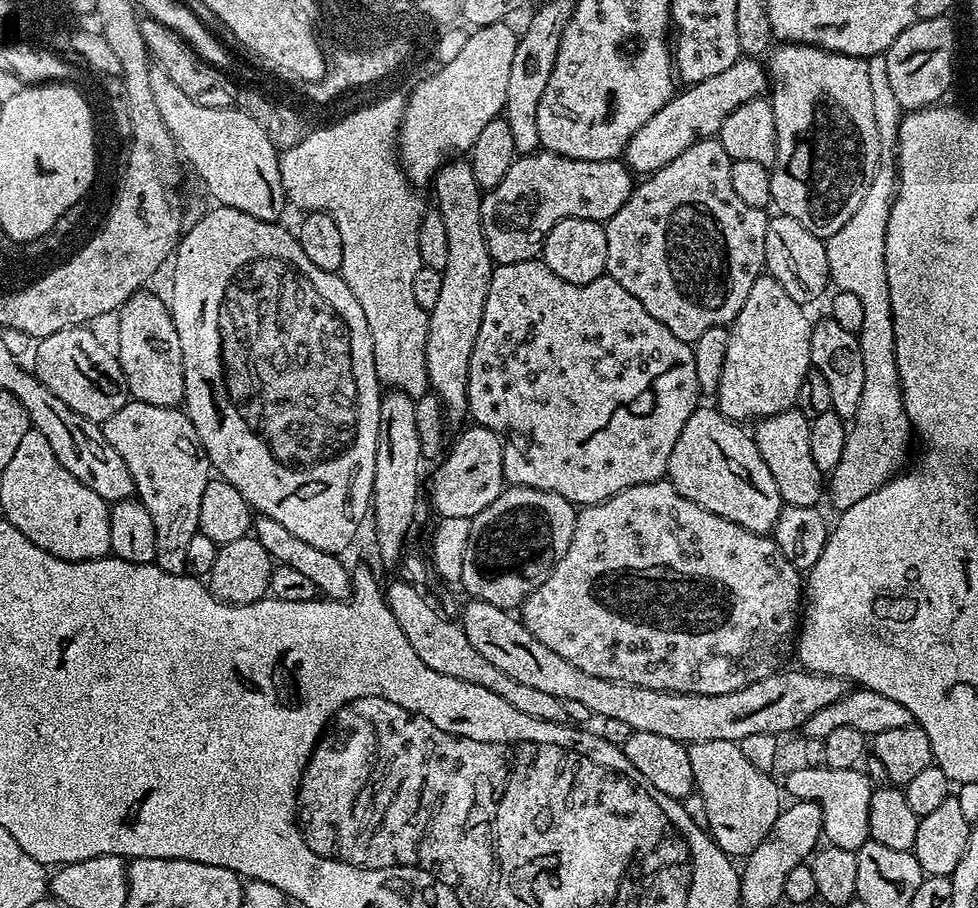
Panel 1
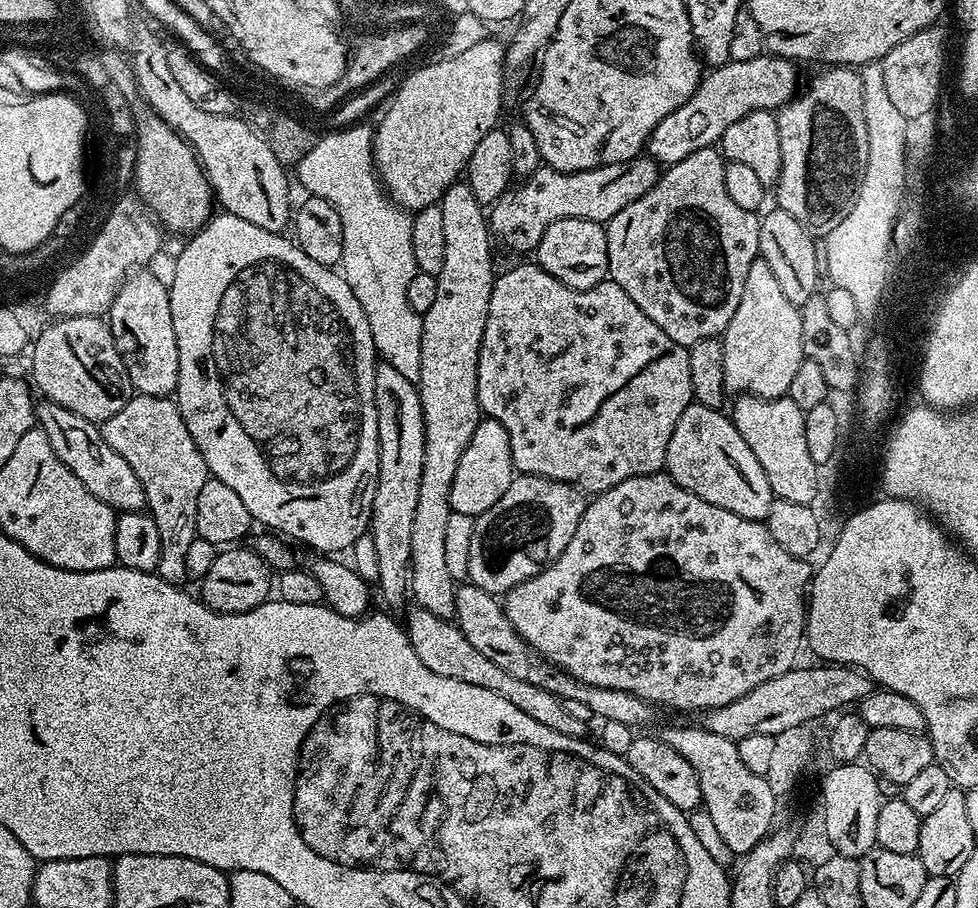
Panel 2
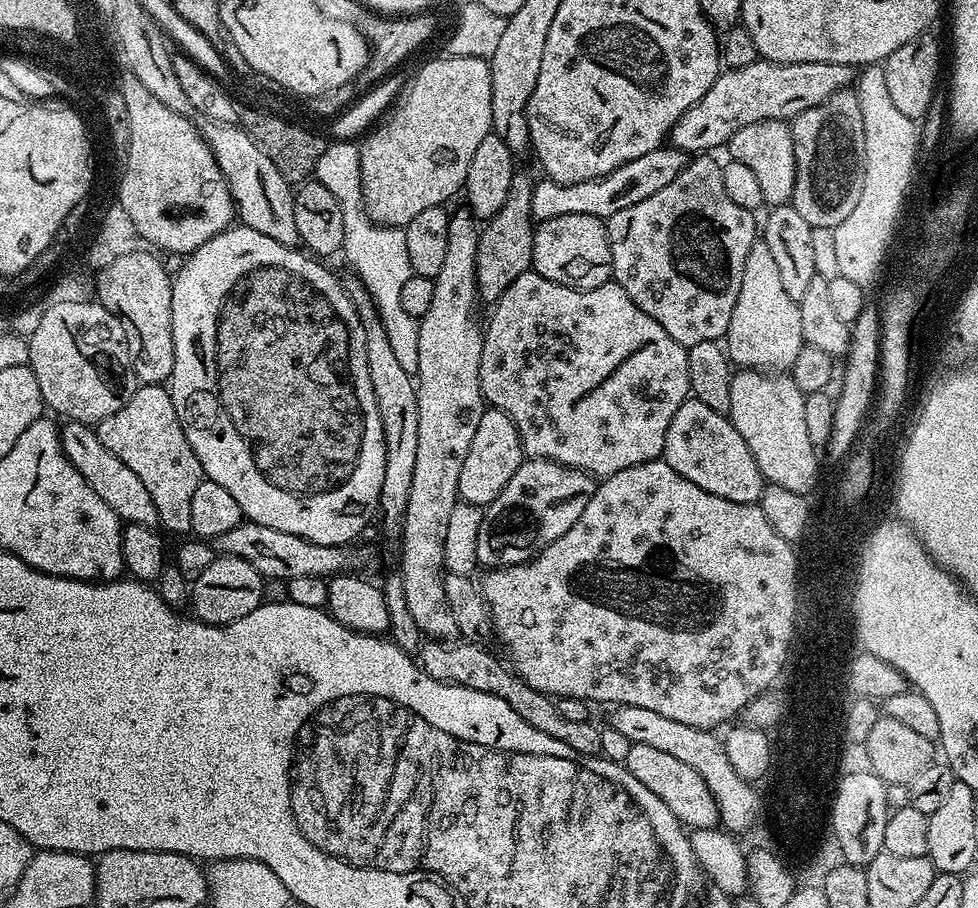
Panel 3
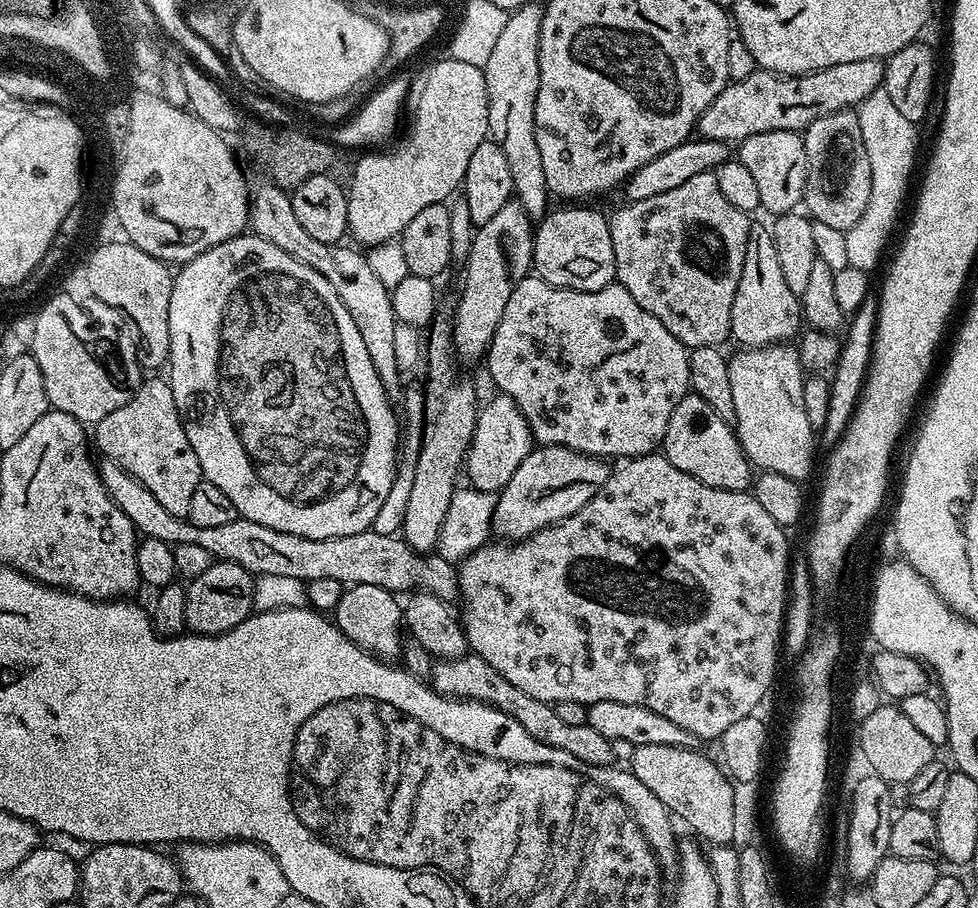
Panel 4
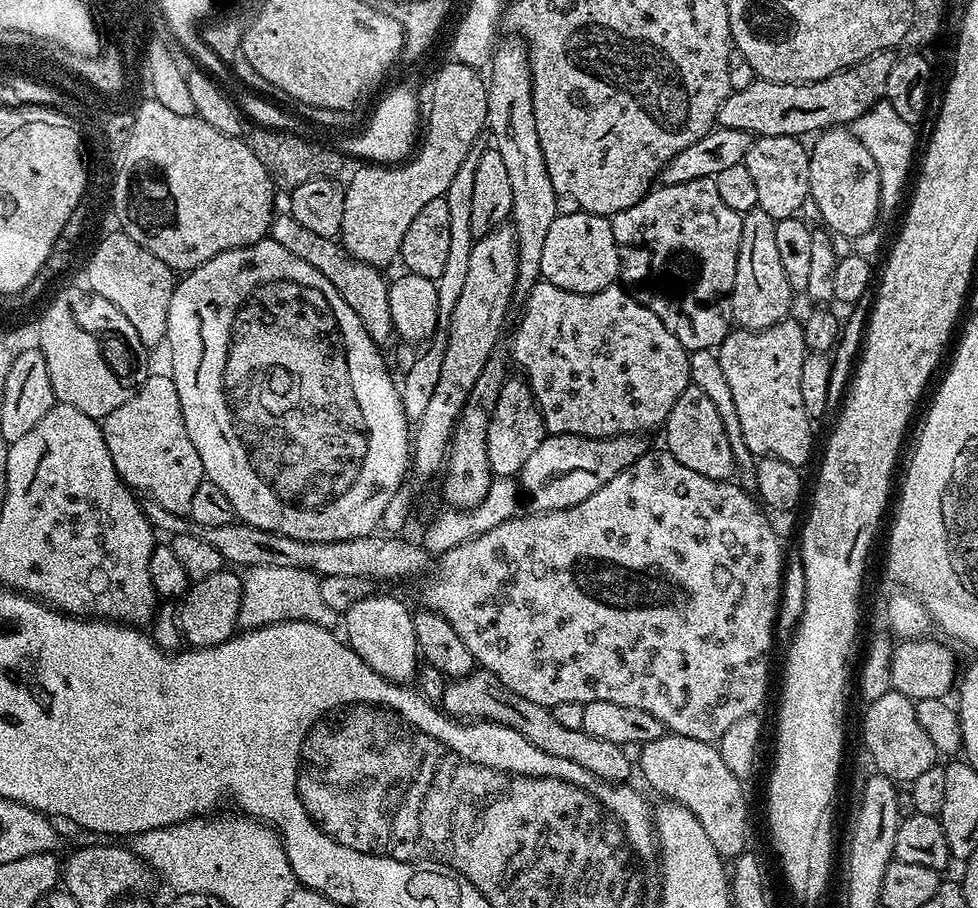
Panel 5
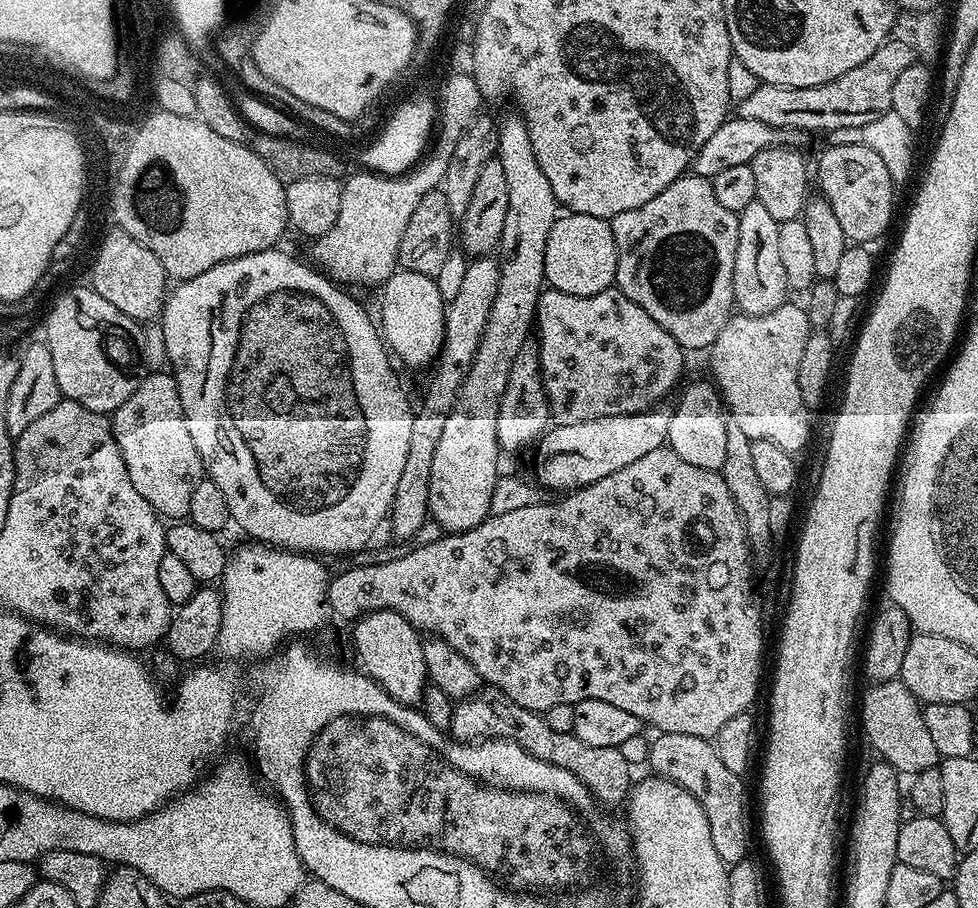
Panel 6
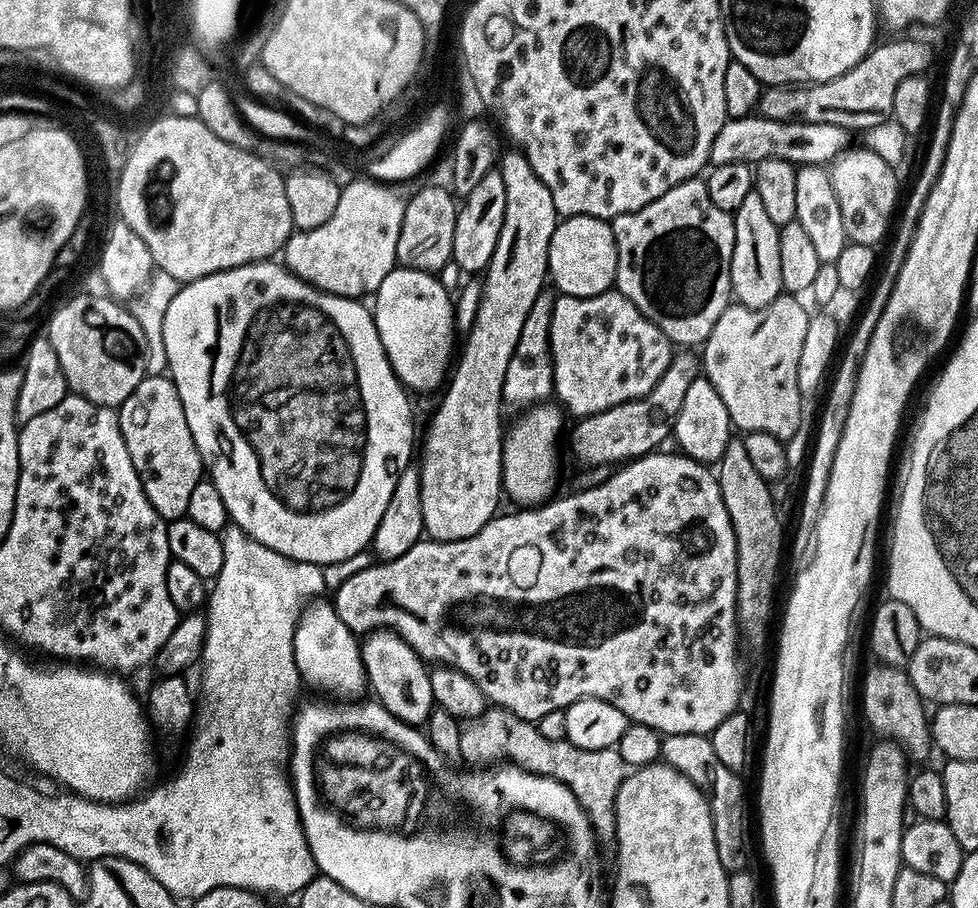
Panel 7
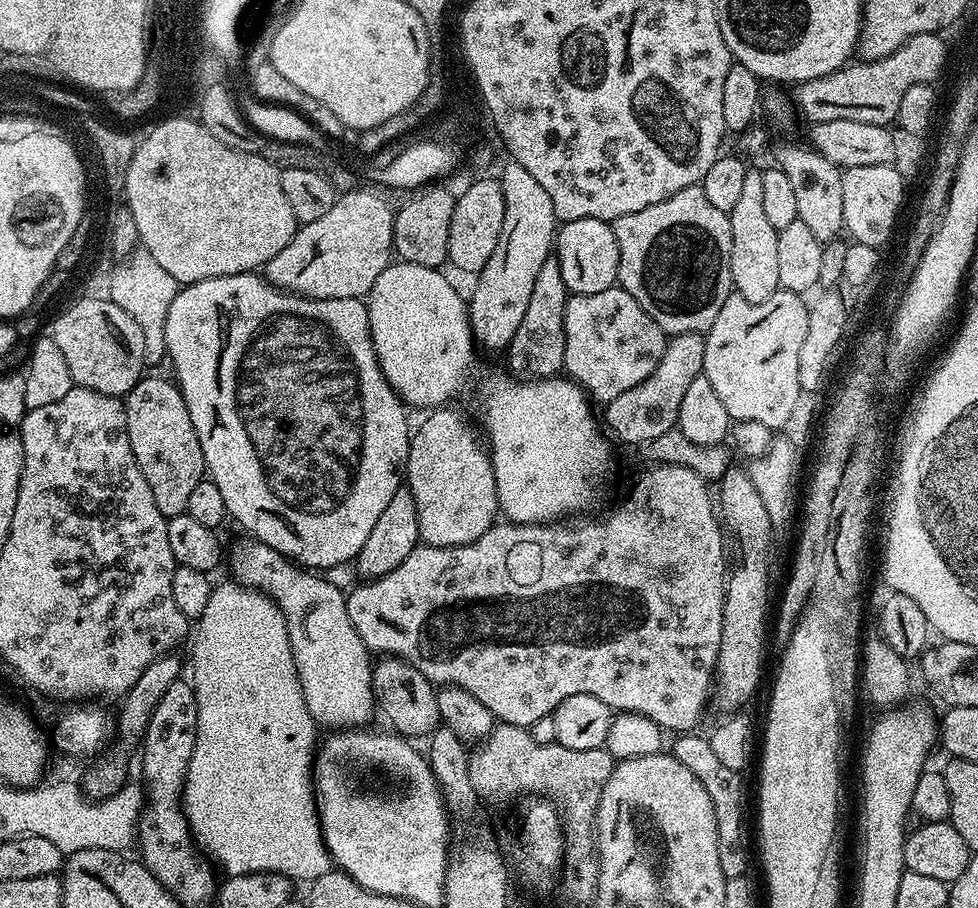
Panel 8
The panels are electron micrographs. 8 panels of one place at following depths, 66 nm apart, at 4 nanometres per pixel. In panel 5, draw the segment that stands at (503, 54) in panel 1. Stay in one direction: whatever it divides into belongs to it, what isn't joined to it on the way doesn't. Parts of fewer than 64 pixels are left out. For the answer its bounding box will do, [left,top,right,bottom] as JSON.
[338,62,488,266]

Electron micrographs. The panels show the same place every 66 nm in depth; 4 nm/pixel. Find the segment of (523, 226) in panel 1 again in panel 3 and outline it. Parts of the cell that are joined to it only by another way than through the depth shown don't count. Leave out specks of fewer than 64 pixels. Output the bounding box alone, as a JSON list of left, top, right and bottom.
[532,146,689,221]

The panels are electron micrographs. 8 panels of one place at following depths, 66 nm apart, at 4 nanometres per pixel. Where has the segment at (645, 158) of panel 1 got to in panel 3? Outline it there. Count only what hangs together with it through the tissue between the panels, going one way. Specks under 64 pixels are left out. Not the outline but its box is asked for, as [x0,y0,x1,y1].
[671,58,858,154]

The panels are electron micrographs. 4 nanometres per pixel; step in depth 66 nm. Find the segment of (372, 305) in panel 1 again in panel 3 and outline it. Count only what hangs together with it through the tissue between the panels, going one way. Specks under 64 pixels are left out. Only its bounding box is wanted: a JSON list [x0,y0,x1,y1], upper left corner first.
[314,142,418,374]

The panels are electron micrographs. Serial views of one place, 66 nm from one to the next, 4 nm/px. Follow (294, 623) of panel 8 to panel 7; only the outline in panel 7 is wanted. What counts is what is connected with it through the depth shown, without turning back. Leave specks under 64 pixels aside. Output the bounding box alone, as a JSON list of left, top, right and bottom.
[294,598,368,698]

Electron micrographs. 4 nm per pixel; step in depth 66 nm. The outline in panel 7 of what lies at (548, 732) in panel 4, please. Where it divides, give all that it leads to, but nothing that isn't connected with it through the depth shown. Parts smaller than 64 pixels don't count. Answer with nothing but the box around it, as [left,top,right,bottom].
[460,706,626,839]

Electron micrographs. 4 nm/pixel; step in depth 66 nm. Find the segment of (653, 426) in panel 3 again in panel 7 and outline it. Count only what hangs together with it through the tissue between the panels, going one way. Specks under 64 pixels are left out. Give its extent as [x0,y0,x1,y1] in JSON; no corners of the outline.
[550,290,674,418]

